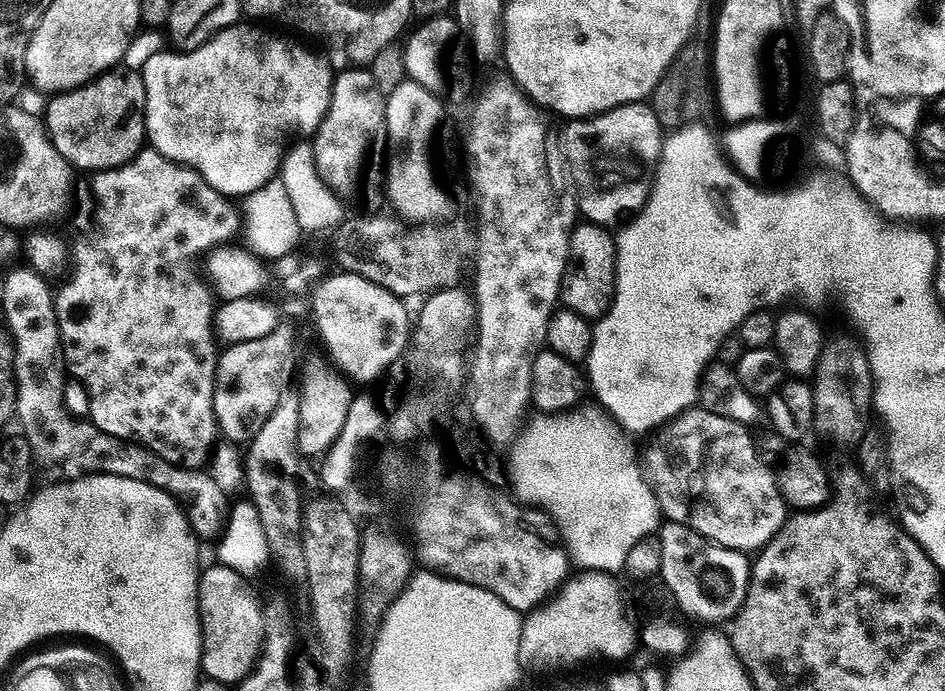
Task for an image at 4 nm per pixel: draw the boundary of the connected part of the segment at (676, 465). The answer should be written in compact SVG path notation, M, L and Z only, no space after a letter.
M693 406L659 429L656 437L660 437L642 454L642 471L665 521L690 526L713 544L752 554L770 543L783 527L790 505L781 491L781 481L772 473L772 464L762 455L757 438L748 432L749 425Z

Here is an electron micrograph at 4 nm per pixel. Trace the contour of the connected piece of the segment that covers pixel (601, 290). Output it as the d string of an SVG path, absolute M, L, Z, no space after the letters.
M580 222L573 227L570 234L570 246L568 247L568 267L564 269L564 280L560 283L560 300L563 307L568 308L572 312L577 312L579 316L585 316L589 322L595 322L607 311L608 307L612 304L612 296L616 292L616 241L613 233L607 228L601 228L599 224L590 224L587 222Z

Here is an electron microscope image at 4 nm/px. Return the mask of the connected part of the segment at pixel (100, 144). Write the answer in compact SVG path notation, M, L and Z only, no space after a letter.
M117 66L101 76L95 76L80 88L69 88L65 92L55 93L49 100L52 101L44 108L42 123L58 154L62 154L62 158L66 158L73 169L88 168L87 170L92 172L101 172L104 168L117 168L133 160L140 153L140 149L145 147L146 90L143 75L139 71L125 70Z

